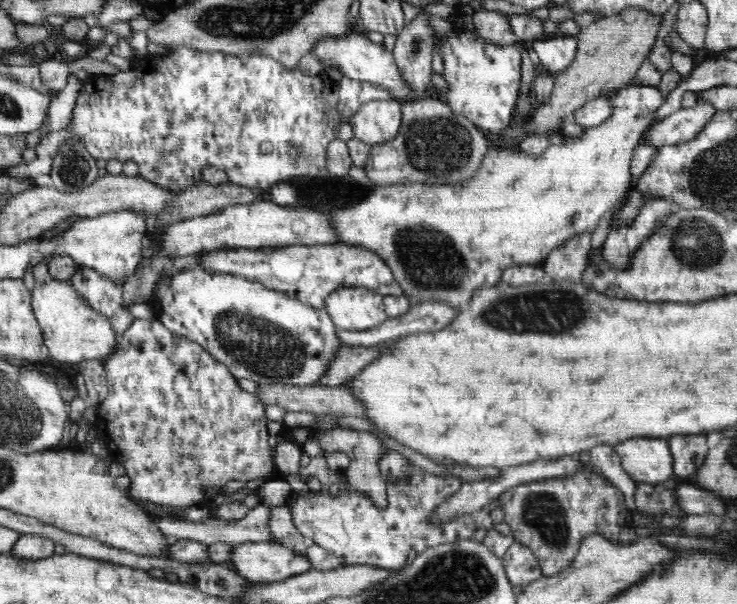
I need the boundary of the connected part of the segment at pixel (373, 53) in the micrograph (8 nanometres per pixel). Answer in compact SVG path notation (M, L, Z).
M350 31L346 33L345 36L342 36L342 38L324 38L322 42L318 42L318 44L314 46L312 53L319 62L323 62L326 66L329 66L328 68L334 68L334 70L340 72L342 77L368 82L372 85L381 87L382 89L386 89L386 91L392 95L392 98L400 102L401 100L412 100L412 98L416 98L414 93L418 92L414 92L414 88L405 80L405 76L403 76L401 69L398 68L398 65L396 64L393 52L386 50L386 47L384 47L383 44L376 44L368 39L365 32Z

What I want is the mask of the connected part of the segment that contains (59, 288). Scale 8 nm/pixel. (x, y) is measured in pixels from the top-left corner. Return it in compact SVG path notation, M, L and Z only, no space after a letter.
M47 280L31 290L31 305L40 325L50 358L56 362L78 364L82 360L104 362L116 348L116 335L110 317L97 312L68 281Z

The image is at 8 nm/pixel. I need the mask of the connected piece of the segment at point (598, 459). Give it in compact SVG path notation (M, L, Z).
M600 444L590 450L590 457L592 460L589 465L598 466L598 470L615 488L618 488L628 499L634 498L635 481L623 469L620 456L614 447L608 444Z

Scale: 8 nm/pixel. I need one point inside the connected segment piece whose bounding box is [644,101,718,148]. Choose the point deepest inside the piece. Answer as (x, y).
(683, 125)

